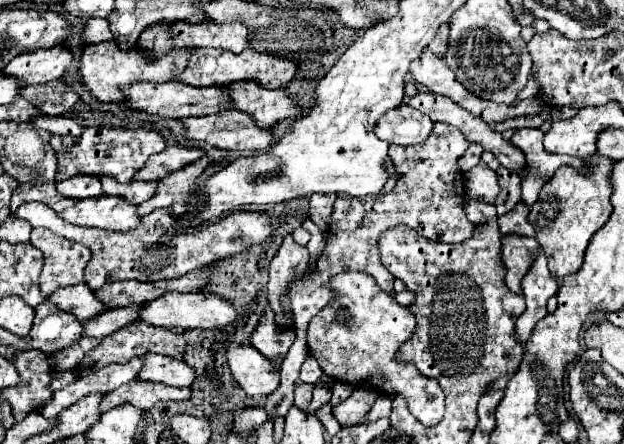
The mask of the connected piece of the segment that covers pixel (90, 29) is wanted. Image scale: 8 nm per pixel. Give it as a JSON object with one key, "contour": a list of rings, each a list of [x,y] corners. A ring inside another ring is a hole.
{"contour":[[[91,18],[91,20],[83,22],[83,28],[81,28],[81,42],[83,44],[107,42],[111,38],[113,38],[113,34],[111,34],[109,22],[105,22],[105,18]]]}

